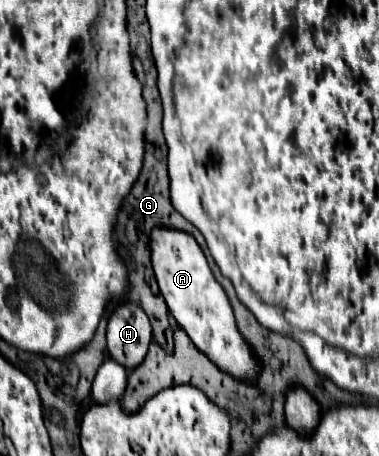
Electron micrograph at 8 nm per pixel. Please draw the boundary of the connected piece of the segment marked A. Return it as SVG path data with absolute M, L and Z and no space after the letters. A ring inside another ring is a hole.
M154 228L150 238L152 238L150 242L152 270L170 314L186 330L194 346L200 352L204 352L220 370L232 374L234 378L256 382L256 374L260 374L260 366L256 366L256 358L248 348L248 342L238 332L230 308L230 300L224 288L212 276L206 256L198 246L198 242L188 232L164 230L164 228Z

